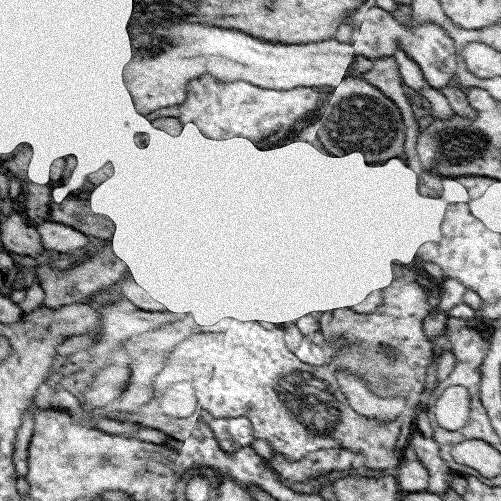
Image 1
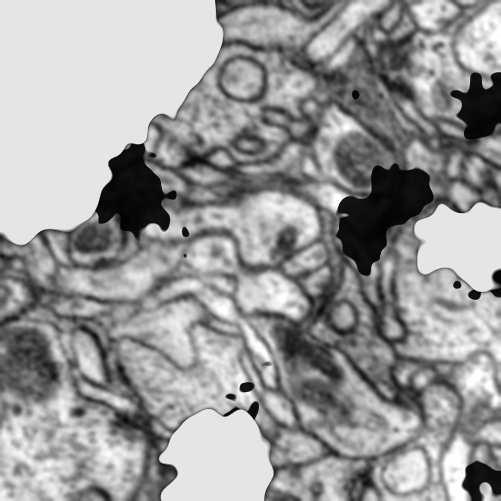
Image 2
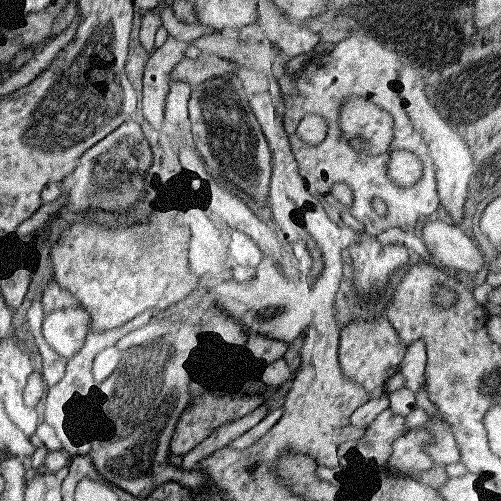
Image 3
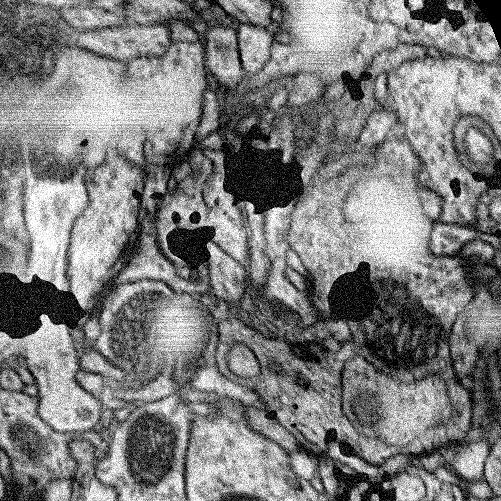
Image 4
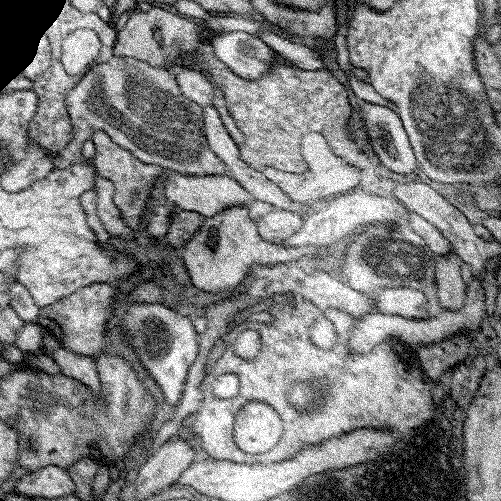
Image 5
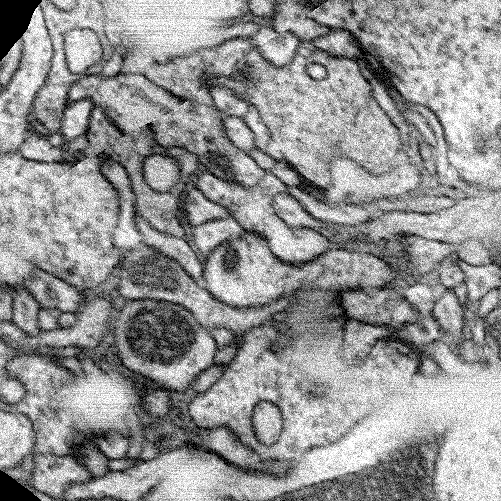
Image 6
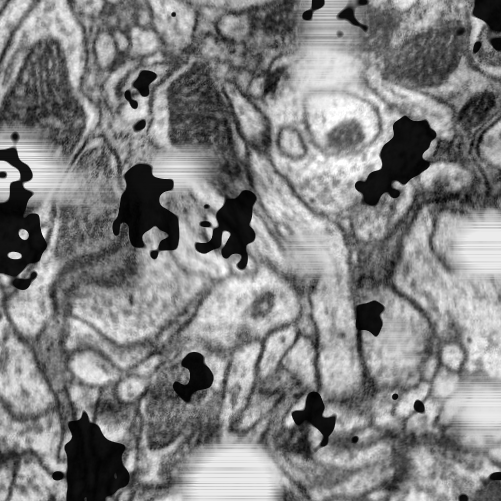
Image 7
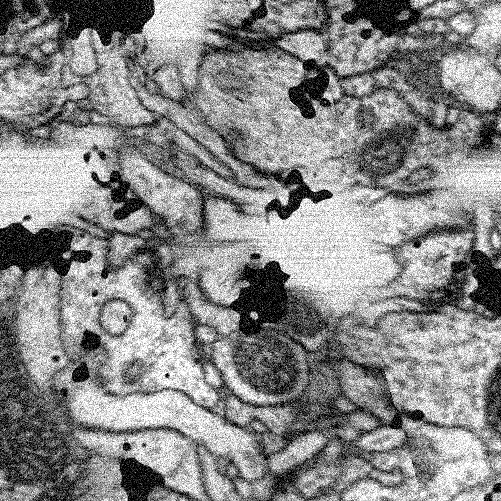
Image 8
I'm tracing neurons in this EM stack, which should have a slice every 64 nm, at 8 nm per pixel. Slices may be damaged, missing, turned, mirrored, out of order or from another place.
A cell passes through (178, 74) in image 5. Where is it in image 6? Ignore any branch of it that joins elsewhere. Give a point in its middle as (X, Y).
(230, 104)

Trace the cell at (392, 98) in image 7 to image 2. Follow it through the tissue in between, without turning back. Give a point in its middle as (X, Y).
(267, 26)

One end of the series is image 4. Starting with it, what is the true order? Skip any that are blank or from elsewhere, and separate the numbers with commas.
4, 1, 8, 6, 2, 5, 3, 7

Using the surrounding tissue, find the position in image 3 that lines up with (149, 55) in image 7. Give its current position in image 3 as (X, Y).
(180, 48)

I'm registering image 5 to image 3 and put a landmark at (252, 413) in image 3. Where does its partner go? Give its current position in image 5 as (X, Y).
(111, 214)

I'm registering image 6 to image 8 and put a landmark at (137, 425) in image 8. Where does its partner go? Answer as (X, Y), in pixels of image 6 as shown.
(234, 467)

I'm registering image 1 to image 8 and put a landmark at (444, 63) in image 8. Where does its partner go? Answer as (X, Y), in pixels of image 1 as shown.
(334, 495)

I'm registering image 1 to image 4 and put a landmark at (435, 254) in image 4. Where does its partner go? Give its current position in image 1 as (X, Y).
(248, 426)

